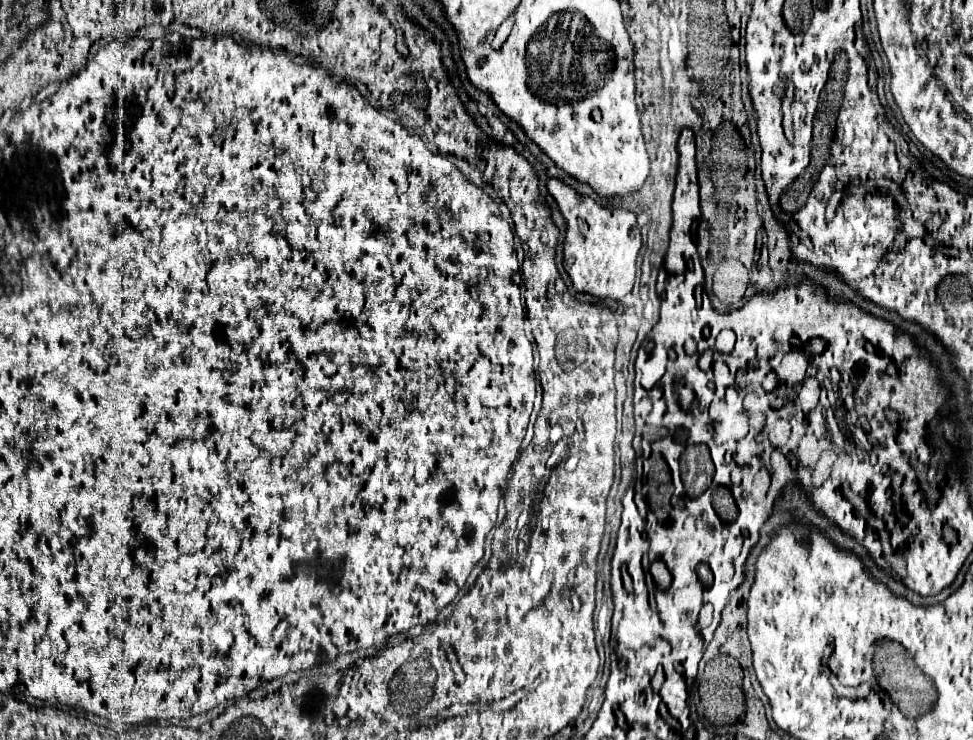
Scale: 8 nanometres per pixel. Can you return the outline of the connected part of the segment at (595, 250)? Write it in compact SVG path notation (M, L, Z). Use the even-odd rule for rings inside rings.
M547 178L547 190L555 198L557 208L561 210L567 228L565 228L565 244L563 244L563 266L569 274L577 292L587 292L597 298L613 298L621 300L633 290L635 280L635 258L641 248L641 232L637 226L637 214L625 208L605 208L597 204L593 198L581 198L571 186L557 178Z

